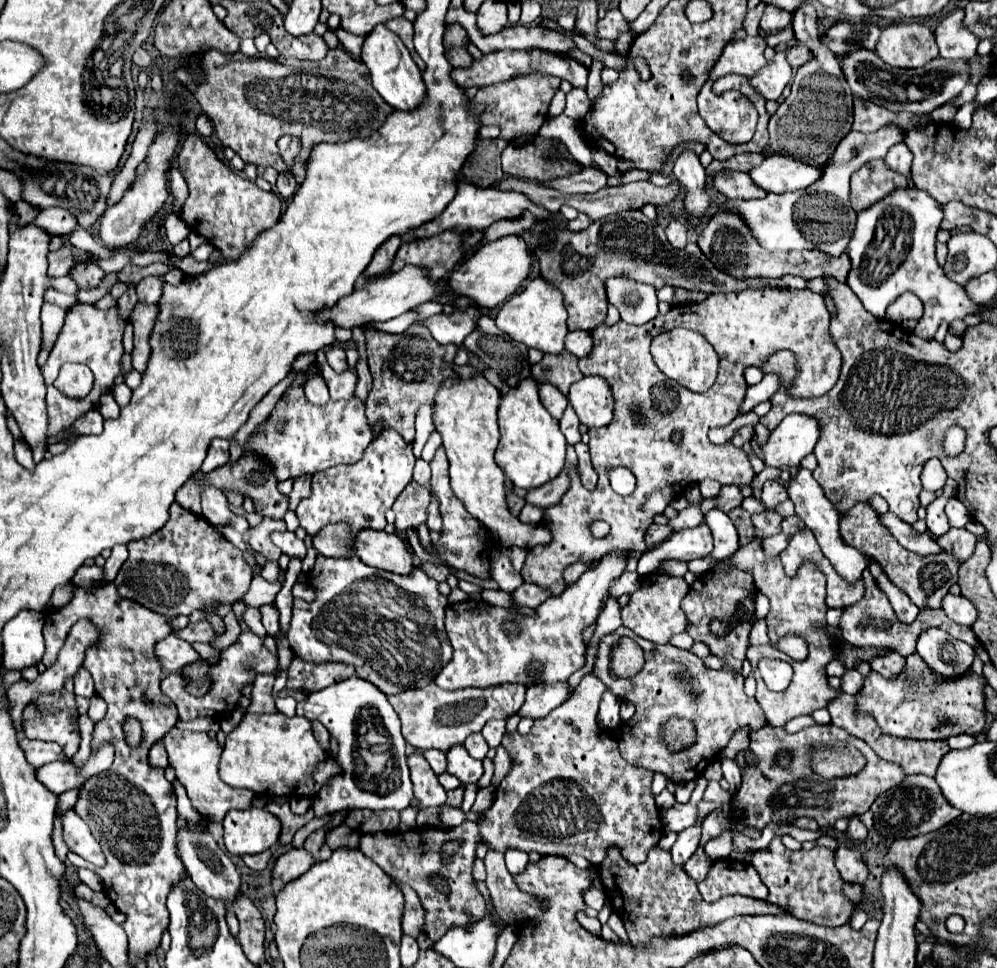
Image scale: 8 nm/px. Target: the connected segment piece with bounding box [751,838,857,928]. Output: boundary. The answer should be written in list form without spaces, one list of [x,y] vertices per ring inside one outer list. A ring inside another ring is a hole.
[[[773,838],[767,850],[759,850],[751,856],[751,864],[759,872],[759,878],[769,890],[765,900],[769,904],[779,904],[779,908],[787,908],[787,912],[797,918],[805,918],[819,926],[837,928],[847,924],[853,910],[857,908],[853,902],[845,900],[841,894],[843,878],[839,876],[835,868],[835,852],[829,848],[793,852],[783,846],[781,838]]]

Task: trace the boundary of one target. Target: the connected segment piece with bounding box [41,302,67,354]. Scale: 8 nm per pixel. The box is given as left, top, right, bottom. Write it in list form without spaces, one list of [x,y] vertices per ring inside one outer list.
[[[45,302],[43,310],[41,310],[41,322],[43,322],[43,342],[47,342],[45,348],[41,348],[41,354],[47,354],[51,348],[51,338],[57,338],[59,330],[63,328],[63,318],[65,318],[67,310],[59,308],[55,304]]]

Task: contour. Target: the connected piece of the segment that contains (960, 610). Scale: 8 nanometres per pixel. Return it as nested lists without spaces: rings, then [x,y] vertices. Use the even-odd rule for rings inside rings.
[[[947,594],[943,598],[941,608],[943,608],[943,612],[947,614],[949,620],[953,620],[955,624],[961,624],[961,626],[971,626],[977,620],[975,606],[967,598],[963,598],[963,596]]]

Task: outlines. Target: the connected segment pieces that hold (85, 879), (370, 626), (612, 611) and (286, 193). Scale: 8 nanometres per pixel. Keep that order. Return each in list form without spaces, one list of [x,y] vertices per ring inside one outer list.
[[[81,868],[81,870],[79,870],[79,880],[81,880],[83,884],[87,884],[91,890],[103,890],[101,878],[99,878],[95,872],[87,870],[87,868]]]
[[[319,554],[317,568],[307,576],[307,582],[315,586],[317,600],[309,604],[295,598],[291,628],[287,634],[293,652],[303,660],[317,664],[329,660],[353,664],[361,678],[379,686],[387,696],[405,692],[407,688],[425,688],[451,660],[451,644],[443,626],[445,608],[449,602],[447,596],[441,596],[437,590],[437,580],[429,578],[423,570],[415,568],[411,576],[399,576],[393,572],[375,570],[363,564],[357,556],[327,558]]]
[[[607,600],[603,612],[599,614],[599,620],[595,622],[595,634],[593,634],[591,642],[587,644],[587,666],[583,666],[579,672],[575,672],[575,674],[569,678],[569,685],[571,687],[575,688],[585,674],[591,674],[591,672],[593,672],[595,654],[597,654],[599,642],[603,640],[603,636],[615,632],[619,626],[621,626],[621,608],[619,608],[617,600]]]
[[[290,172],[279,173],[276,182],[276,190],[278,195],[283,196],[283,198],[291,198],[291,196],[295,194],[297,184],[295,184],[295,180],[293,180],[293,176],[291,176]]]

